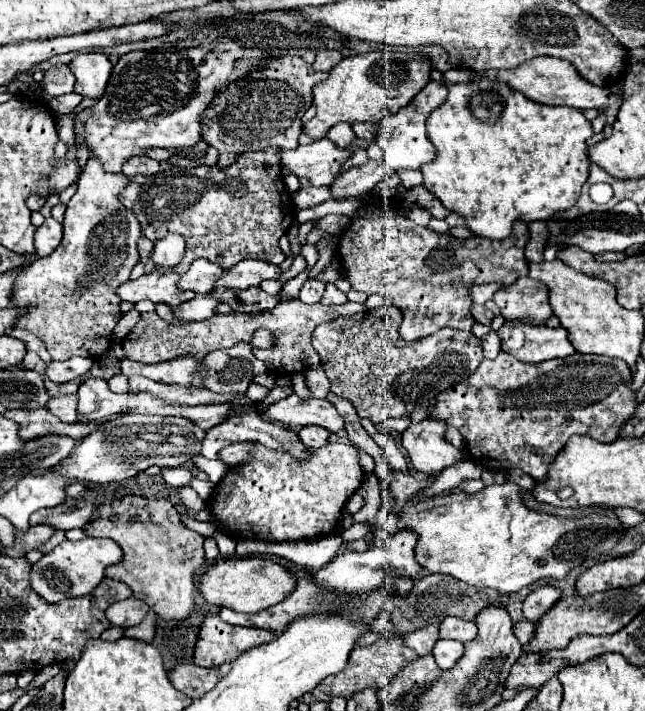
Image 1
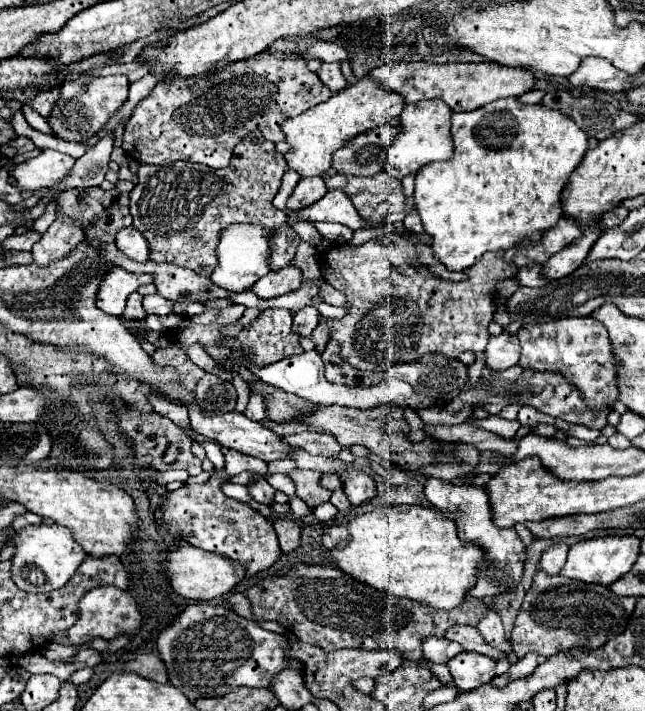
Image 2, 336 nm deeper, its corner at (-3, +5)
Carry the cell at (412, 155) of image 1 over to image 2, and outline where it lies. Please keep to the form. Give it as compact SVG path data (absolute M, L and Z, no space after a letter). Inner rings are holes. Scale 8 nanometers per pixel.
M422 100L416 104L408 104L400 114L400 134L396 136L396 142L390 143L386 172L402 180L406 174L418 172L428 162L448 160L452 156L450 116L452 116L452 110L438 100Z

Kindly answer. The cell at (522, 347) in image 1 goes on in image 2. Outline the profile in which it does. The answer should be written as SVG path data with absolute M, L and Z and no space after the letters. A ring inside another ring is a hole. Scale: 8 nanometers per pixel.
M502 332L498 336L490 336L490 342L486 346L486 364L492 370L506 370L514 364L518 364L518 358L522 356L518 346L518 334Z

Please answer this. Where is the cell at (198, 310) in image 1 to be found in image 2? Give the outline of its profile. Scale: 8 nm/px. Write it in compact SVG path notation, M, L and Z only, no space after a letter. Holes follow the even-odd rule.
M152 294L152 296L144 296L144 310L146 314L160 314L160 316L166 316L172 312L174 308L174 302L162 298L160 294Z

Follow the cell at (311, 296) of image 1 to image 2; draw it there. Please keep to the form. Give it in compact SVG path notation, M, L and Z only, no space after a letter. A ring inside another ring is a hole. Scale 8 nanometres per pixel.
M306 304L304 308L300 308L294 314L294 326L292 326L292 330L298 336L310 336L314 332L318 320L320 320L320 312L316 310L316 306L314 304Z

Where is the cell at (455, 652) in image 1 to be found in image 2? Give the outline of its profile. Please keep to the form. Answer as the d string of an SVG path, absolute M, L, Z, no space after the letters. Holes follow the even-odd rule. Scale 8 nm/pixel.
M460 652L448 662L450 674L454 678L454 684L460 690L474 690L486 682L492 682L496 662L484 654L474 652Z

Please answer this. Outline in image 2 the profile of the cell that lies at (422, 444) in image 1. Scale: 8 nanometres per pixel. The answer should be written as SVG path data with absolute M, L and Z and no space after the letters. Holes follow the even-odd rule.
M426 478L424 482L424 496L430 504L434 504L440 510L454 512L454 520L458 526L458 536L464 542L476 542L486 552L486 566L480 566L478 582L470 590L470 596L492 600L498 594L514 588L520 582L522 568L524 568L524 544L518 538L514 528L498 528L494 526L494 514L490 514L490 498L484 488L476 486L456 486L450 482L444 482L440 478Z

